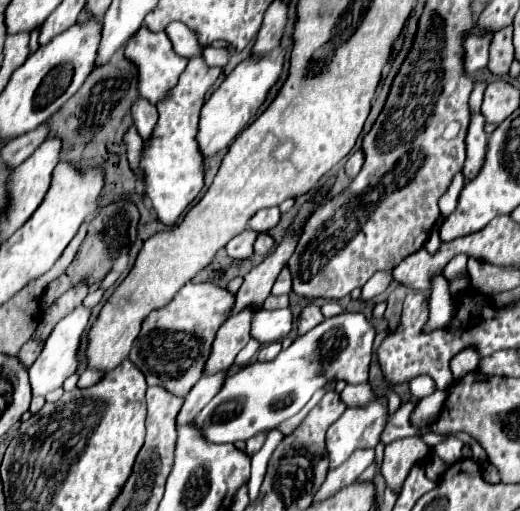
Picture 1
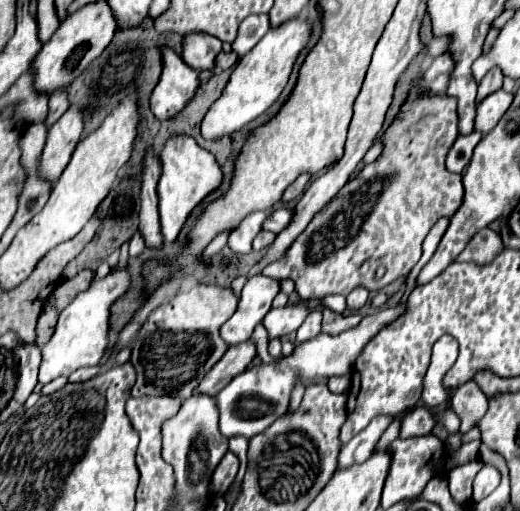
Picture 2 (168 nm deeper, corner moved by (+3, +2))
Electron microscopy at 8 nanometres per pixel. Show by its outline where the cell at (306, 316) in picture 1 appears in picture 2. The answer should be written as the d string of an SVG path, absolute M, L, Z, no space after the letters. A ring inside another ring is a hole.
M311 311L305 323L297 329L297 341L305 341L309 337L315 337L321 331L321 311Z

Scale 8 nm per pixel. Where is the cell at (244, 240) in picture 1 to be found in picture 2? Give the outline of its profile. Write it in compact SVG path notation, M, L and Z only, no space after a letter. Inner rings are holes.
M257 211L257 213L251 213L249 217L245 217L245 221L229 235L231 251L235 251L235 253L249 253L251 241L261 231L261 223L265 221L267 215L269 215L269 211Z

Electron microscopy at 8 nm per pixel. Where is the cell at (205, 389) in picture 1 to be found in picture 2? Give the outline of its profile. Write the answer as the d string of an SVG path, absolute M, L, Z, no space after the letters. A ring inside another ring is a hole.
M249 341L229 347L227 353L217 361L217 365L213 365L213 369L203 377L203 381L197 387L197 393L215 397L225 385L229 385L229 381L237 373L245 371L245 367L251 363L253 357L255 357L255 345Z

